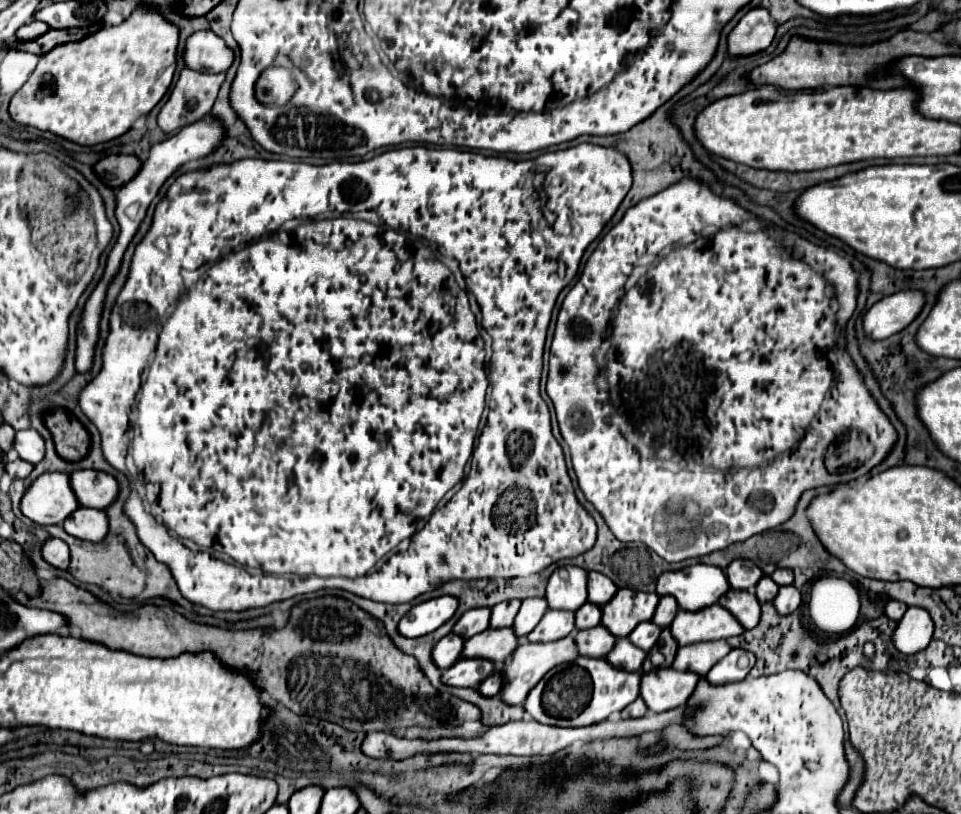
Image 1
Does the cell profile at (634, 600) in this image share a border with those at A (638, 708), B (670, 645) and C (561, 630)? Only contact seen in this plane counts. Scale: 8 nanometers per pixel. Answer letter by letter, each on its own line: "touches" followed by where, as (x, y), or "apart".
A: apart
B: apart
C: apart

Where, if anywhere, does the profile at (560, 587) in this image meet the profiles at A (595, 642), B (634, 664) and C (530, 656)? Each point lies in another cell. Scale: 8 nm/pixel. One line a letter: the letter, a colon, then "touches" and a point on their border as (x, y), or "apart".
A: apart
B: apart
C: apart

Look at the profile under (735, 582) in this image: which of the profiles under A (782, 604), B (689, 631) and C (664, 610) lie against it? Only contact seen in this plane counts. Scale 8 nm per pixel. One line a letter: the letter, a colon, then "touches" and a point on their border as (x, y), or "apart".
A: apart
B: apart
C: apart

